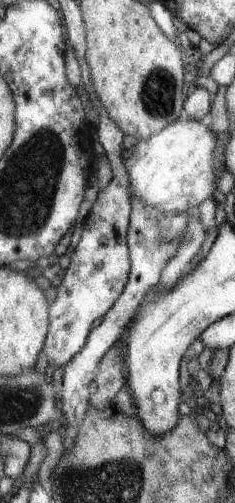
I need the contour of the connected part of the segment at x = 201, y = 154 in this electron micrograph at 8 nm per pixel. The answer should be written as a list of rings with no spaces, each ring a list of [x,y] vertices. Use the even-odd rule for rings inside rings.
[[[196,119],[172,121],[148,139],[123,149],[120,159],[130,179],[130,199],[140,199],[158,213],[182,213],[195,208],[212,193],[212,151],[214,133],[206,127],[206,121]]]

